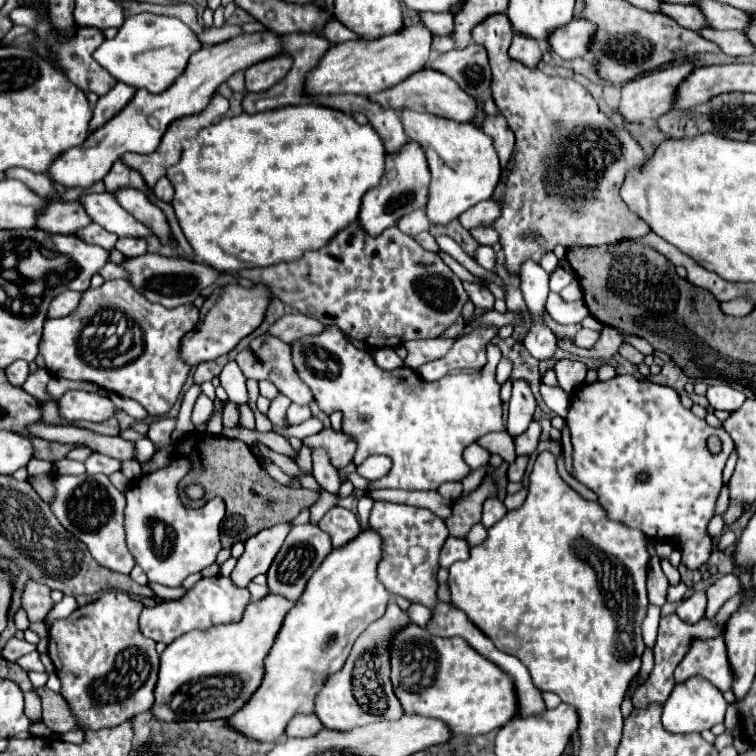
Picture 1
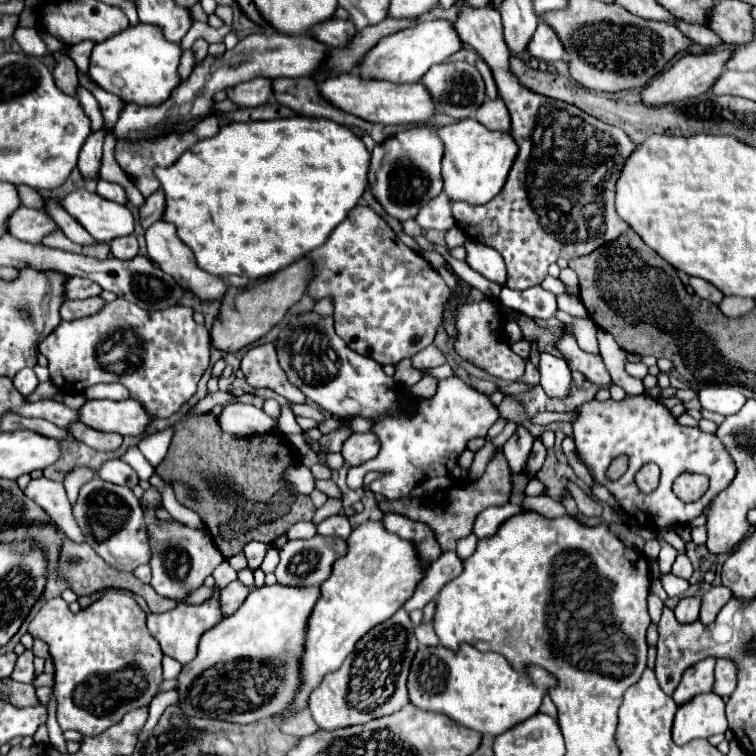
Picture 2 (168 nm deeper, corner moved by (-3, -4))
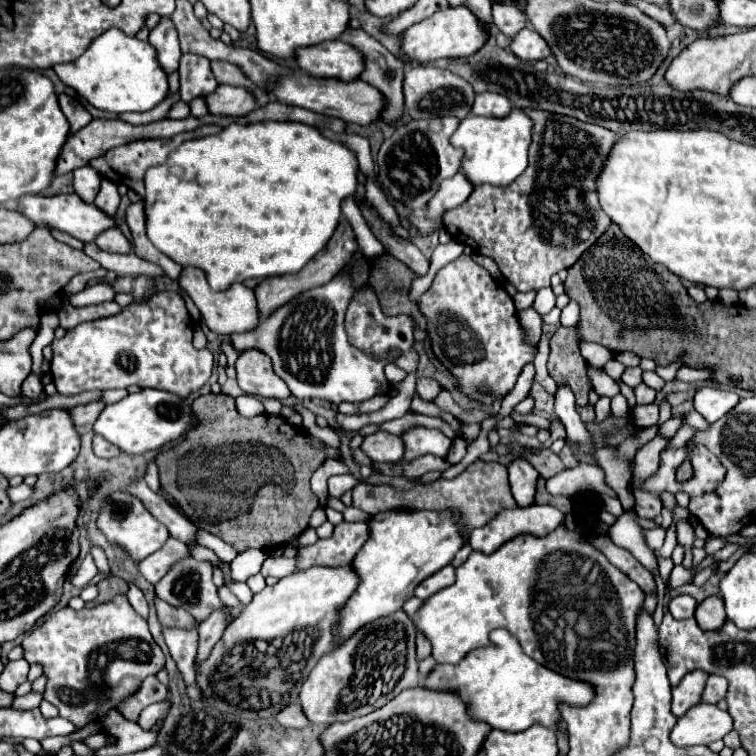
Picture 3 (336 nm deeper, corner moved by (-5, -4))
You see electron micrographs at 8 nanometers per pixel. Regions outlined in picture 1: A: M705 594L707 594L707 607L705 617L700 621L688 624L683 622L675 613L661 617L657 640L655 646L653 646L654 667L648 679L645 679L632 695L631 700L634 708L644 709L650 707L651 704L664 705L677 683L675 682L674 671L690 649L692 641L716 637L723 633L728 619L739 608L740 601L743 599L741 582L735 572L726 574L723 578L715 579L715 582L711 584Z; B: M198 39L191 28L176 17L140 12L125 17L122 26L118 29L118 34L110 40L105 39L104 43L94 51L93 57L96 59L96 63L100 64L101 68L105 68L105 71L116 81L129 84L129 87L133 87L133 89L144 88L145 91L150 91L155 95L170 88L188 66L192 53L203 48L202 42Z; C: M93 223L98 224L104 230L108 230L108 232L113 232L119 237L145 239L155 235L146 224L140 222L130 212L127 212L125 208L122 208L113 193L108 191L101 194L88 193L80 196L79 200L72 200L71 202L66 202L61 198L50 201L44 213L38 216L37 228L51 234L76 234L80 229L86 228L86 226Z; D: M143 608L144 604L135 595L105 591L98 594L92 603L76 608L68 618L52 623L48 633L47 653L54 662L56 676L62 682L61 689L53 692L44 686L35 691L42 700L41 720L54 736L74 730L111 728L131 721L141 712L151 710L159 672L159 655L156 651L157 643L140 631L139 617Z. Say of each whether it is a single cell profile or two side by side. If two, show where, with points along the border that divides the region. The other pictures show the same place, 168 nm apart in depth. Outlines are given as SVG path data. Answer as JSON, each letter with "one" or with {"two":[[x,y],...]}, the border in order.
{"A":{"two":[[741,592],[728,599],[715,616],[710,619],[705,618]]},"B":"one","C":{"two":[[79,200],[80,205],[93,222]]},"D":{"two":[[59,691],[76,720],[85,729]]}}

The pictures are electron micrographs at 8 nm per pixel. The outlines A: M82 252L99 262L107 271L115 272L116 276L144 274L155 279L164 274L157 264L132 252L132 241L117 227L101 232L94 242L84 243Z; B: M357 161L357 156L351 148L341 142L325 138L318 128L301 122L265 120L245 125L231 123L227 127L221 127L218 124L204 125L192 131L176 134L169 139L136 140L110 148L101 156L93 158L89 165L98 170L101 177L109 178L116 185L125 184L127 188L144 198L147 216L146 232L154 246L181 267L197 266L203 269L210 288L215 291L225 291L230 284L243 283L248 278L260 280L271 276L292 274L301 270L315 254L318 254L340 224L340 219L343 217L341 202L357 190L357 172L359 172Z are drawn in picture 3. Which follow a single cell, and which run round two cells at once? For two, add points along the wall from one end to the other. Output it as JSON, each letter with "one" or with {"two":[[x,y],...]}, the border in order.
{"A":{"two":[[95,241],[99,247],[107,251],[116,253],[131,252]]},"B":{"two":[[222,127],[217,133],[185,141],[163,163],[152,165],[143,176],[144,197]]}}

